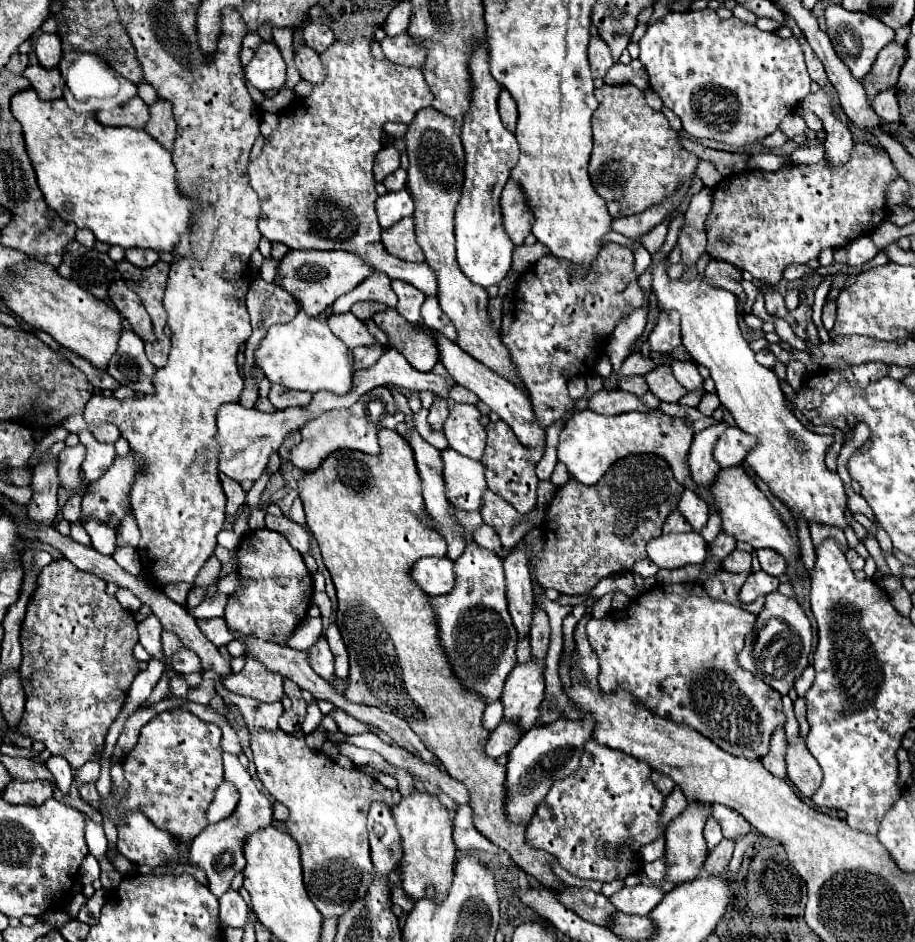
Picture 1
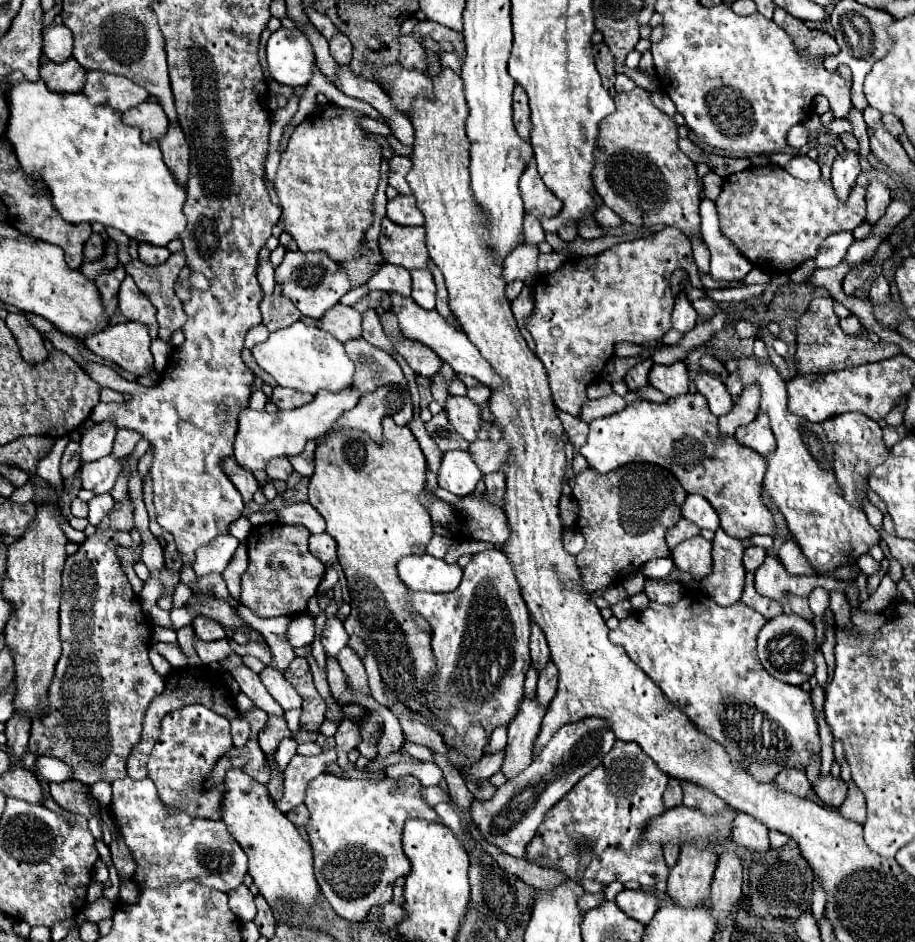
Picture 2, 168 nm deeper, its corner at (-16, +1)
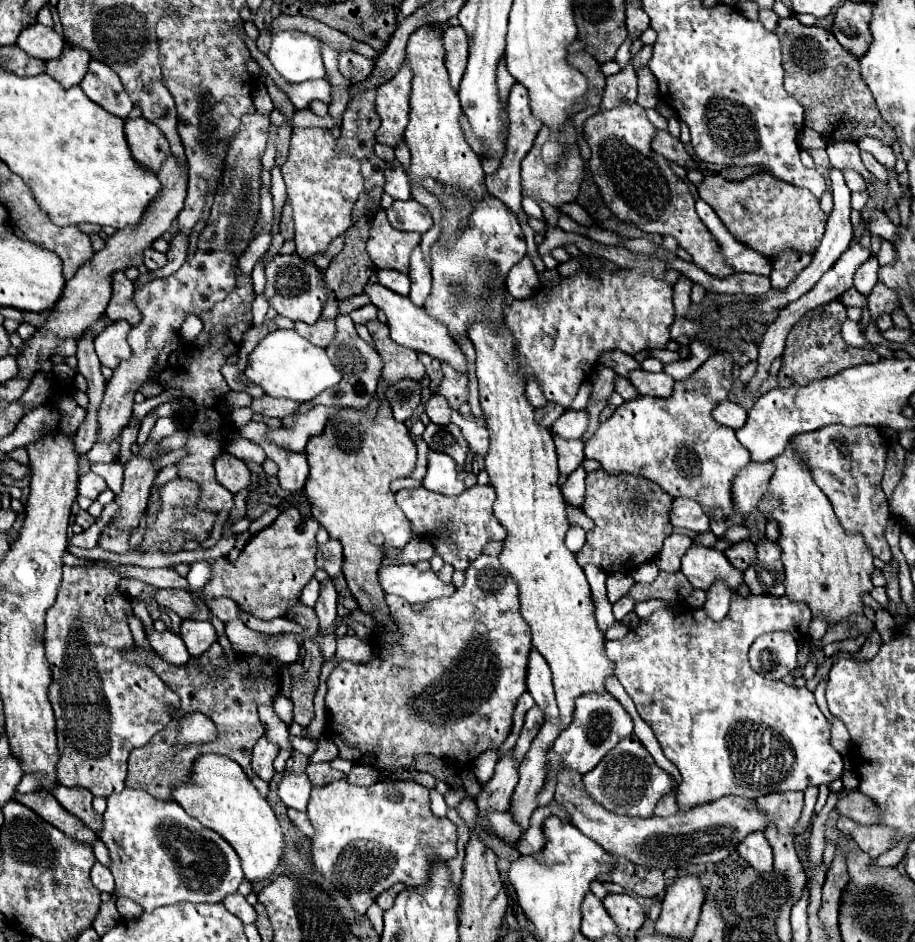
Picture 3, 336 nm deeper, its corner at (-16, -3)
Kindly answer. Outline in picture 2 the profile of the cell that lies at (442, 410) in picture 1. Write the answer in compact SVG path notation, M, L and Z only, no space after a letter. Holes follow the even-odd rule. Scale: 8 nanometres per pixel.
M446 362L442 364L440 372L432 376L432 386L430 386L432 398L434 398L440 406L446 404L446 398L448 398L448 384L450 384L452 376L454 376L454 370L452 370Z

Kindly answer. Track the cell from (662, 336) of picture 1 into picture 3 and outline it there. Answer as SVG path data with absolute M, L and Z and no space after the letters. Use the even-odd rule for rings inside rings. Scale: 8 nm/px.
M680 278L676 284L674 284L674 310L676 310L676 318L686 318L688 316L688 310L690 310L690 290L692 290L692 280L688 278Z

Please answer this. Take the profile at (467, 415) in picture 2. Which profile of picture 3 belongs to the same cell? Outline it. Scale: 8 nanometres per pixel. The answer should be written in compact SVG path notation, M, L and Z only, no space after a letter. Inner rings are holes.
M434 394L428 404L426 404L426 414L430 416L430 420L434 424L440 424L440 426L446 426L450 424L450 414L452 414L452 408L448 404L448 400L440 394Z

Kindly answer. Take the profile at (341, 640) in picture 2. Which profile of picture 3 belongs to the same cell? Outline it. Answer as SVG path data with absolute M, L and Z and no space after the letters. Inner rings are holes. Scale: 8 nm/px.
M332 580L324 582L322 590L320 590L320 598L318 598L314 610L316 610L318 620L320 620L320 630L326 632L326 634L336 634L336 628L334 628L334 622L336 622L336 600L338 600L338 594L334 590Z

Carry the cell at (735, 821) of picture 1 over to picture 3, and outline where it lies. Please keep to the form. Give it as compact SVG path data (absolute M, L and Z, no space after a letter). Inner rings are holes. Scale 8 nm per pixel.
M752 832L748 834L740 844L738 844L738 854L760 874L772 872L772 862L774 862L774 854L772 854L772 846L768 844L768 840L764 838L762 832Z

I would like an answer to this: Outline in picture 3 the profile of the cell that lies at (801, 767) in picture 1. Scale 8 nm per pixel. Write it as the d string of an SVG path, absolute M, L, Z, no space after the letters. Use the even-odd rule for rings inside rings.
M838 792L836 810L842 816L848 816L856 820L858 824L874 824L876 822L876 806L872 806L870 800L862 792Z

